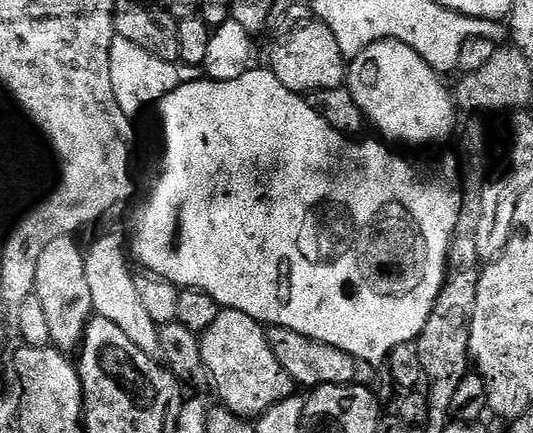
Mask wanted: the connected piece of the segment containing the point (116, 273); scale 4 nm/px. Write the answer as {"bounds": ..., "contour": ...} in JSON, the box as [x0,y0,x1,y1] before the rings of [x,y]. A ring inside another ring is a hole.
{"bounds":[84,236,162,357],"contour":[[[102,236],[90,249],[85,249],[84,257],[84,278],[88,278],[88,291],[92,294],[95,313],[108,318],[108,322],[113,322],[137,348],[144,350],[144,354],[161,357],[162,346],[158,333],[160,325],[152,322],[152,317],[148,315],[138,295],[134,272],[130,268],[131,261],[128,256],[126,261],[121,242],[114,236]]]}

